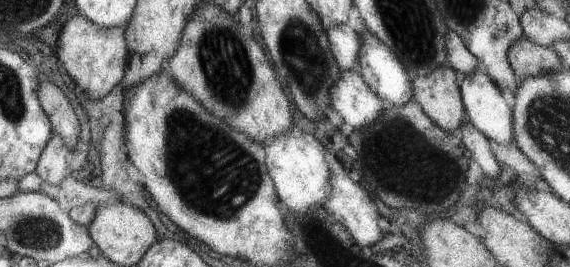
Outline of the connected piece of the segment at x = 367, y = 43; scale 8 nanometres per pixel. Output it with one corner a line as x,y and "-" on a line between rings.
366,25
360,27
357,33
360,39
360,49
358,49
358,65
356,72
364,80
364,83
384,102
392,105
406,105
412,98
412,74
406,71
396,56
376,39
376,35
370,35

